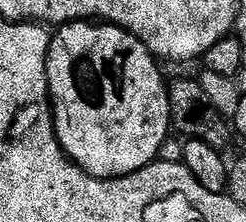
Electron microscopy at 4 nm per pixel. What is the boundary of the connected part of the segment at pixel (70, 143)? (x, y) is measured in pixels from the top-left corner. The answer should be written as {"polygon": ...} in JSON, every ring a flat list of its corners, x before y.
{"polygon":[[87,20,84,22,67,22,65,26,57,27,50,39,50,51,46,57,46,79,50,85,50,104,54,116,54,131,58,137,58,143,62,151,70,157,70,160,86,174,94,178,123,178,129,174,136,173,140,168,150,165,159,157,162,145,166,137,172,134,172,123,170,120,170,91,167,79,162,79,162,70,159,59,150,53,150,49,136,36,132,36,124,28,112,26,101,20]]}

